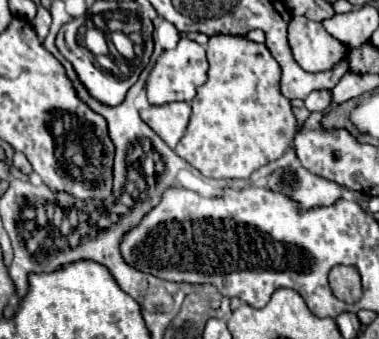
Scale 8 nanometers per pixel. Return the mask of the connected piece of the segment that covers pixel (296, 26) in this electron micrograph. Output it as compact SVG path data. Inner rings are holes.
M304 16L292 17L288 24L288 41L294 59L308 72L328 70L348 52L322 24Z

